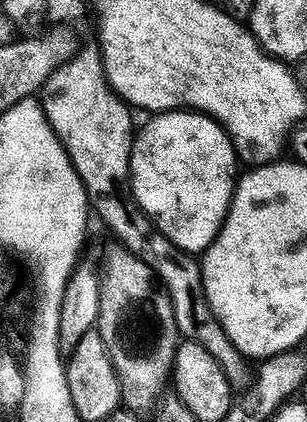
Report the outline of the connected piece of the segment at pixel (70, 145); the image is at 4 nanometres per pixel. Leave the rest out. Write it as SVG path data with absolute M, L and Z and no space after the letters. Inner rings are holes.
M86 45L79 51L72 61L60 67L49 78L42 89L42 107L44 110L52 110L52 118L49 120L51 125L56 122L53 132L60 138L60 143L64 146L64 151L70 156L78 176L88 193L88 204L93 211L100 213L100 218L116 233L116 238L121 247L126 250L135 251L135 253L144 256L150 263L153 271L158 275L159 281L166 287L170 295L172 311L174 316L180 314L179 322L202 322L201 311L192 314L188 306L192 306L192 294L202 294L201 287L184 271L184 266L176 262L182 258L182 252L173 244L169 238L155 236L151 238L148 234L136 230L136 226L149 225L150 219L143 210L136 204L135 197L130 196L130 183L132 181L132 144L134 141L134 129L132 130L133 111L113 92L104 77L104 62L100 56L99 45ZM68 98L72 98L72 126L68 126Z

